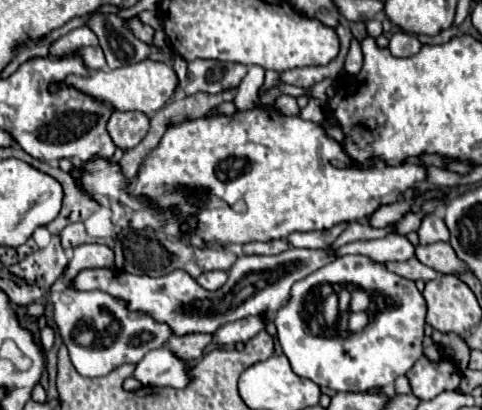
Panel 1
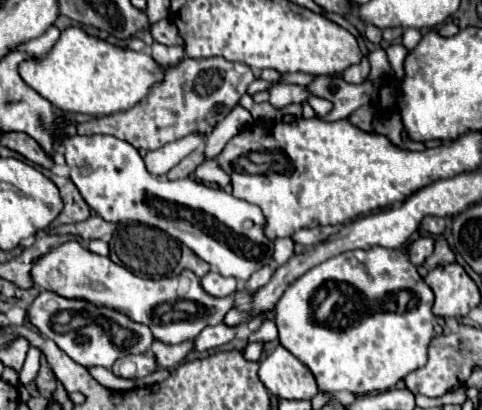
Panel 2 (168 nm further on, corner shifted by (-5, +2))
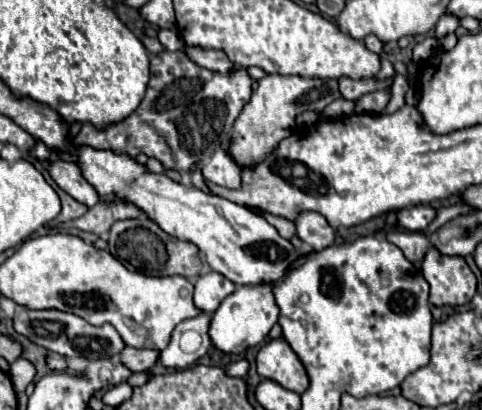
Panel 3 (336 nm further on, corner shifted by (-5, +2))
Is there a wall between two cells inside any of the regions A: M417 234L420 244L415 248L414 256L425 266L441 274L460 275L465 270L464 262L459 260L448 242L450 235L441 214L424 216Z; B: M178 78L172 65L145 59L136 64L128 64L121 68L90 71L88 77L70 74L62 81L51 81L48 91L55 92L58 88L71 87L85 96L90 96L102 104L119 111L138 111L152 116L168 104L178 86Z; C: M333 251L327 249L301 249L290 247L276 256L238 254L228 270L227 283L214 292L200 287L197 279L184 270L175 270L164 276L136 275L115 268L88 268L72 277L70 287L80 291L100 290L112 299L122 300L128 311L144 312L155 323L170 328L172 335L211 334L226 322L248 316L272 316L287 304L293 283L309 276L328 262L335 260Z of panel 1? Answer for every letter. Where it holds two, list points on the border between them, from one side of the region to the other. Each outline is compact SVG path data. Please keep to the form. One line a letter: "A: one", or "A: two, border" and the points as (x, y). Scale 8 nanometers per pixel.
A: two, border (447, 241), (433, 242), (420, 244)
B: one
C: one

